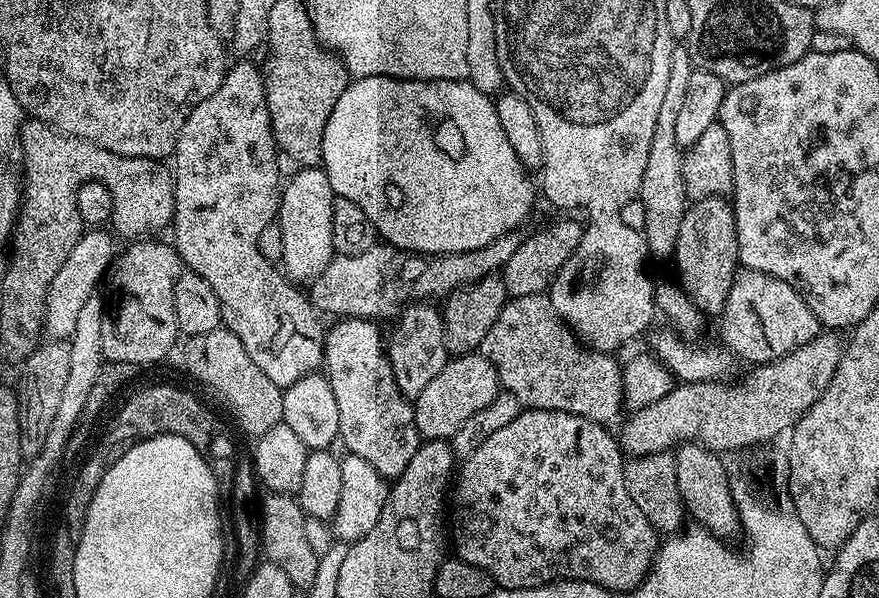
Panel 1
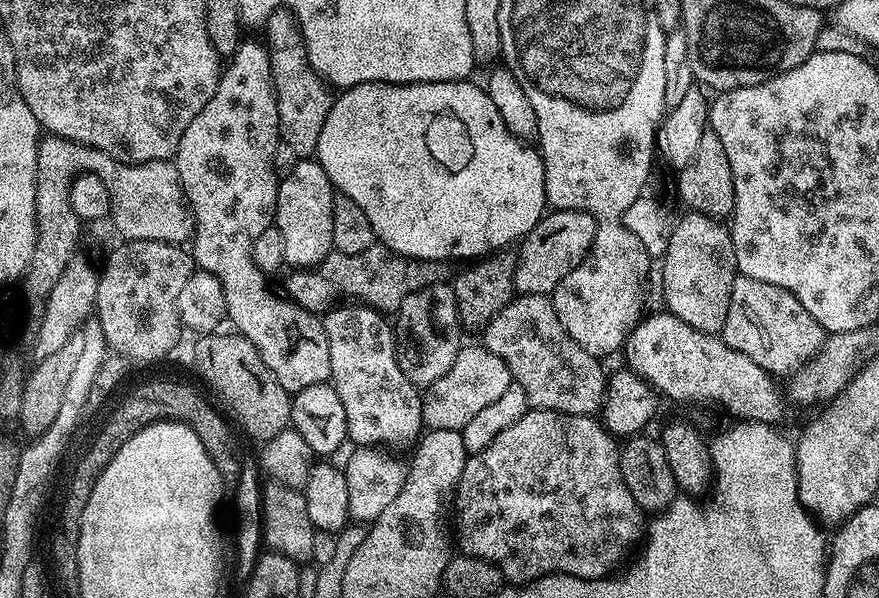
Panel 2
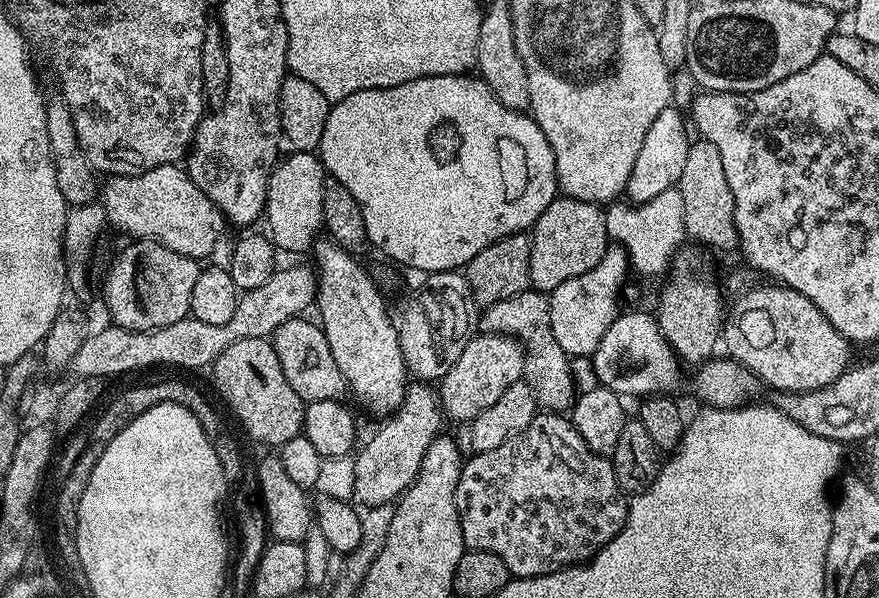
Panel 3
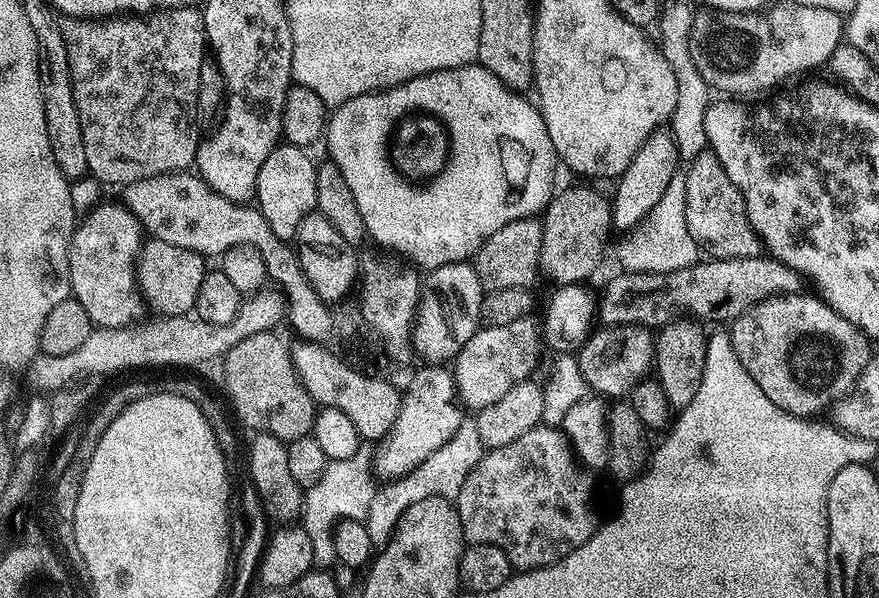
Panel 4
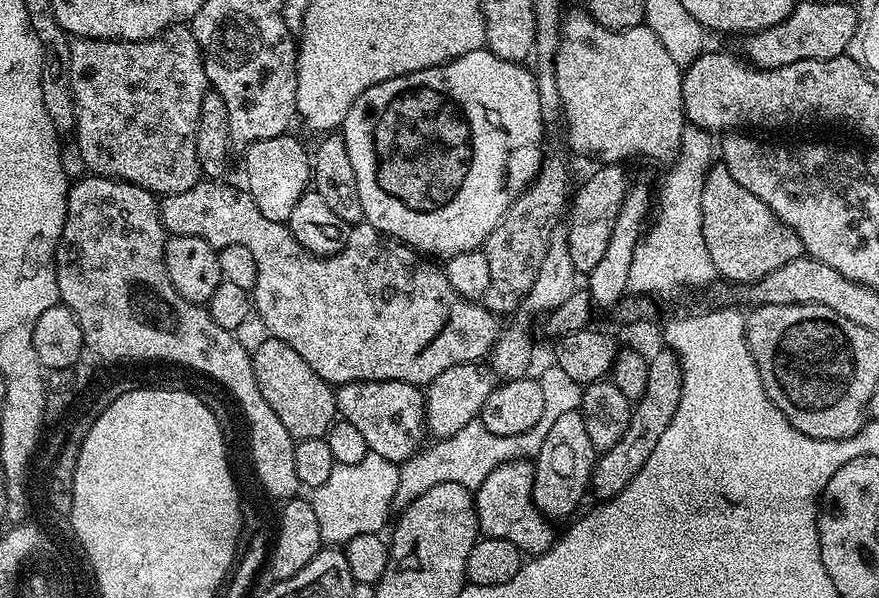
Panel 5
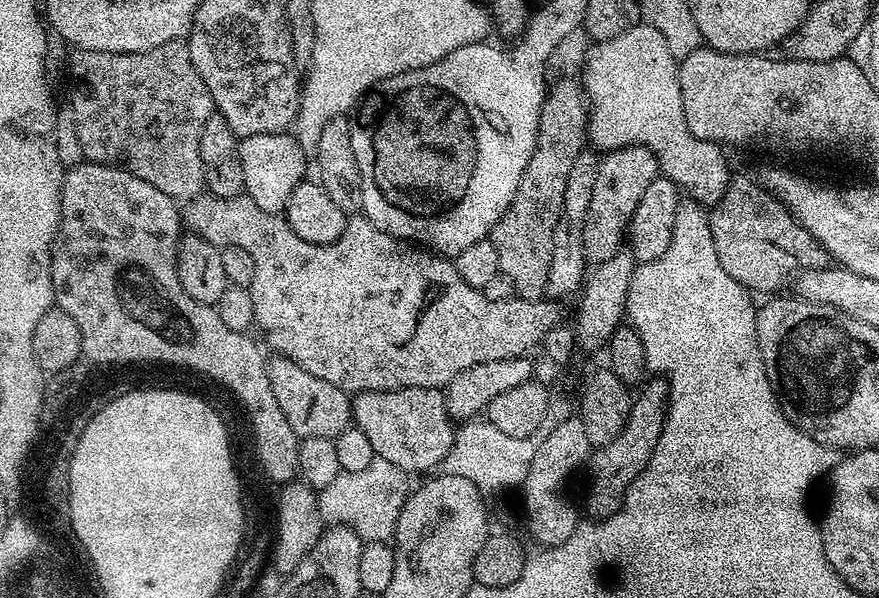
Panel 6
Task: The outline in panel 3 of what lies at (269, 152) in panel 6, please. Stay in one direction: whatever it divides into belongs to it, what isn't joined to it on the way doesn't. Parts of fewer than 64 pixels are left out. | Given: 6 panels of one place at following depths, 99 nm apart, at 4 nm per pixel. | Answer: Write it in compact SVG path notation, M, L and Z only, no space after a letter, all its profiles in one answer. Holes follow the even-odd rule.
M292 152L281 159L268 175L263 219L268 220L267 235L281 253L307 253L324 227L322 194L326 173L316 152Z

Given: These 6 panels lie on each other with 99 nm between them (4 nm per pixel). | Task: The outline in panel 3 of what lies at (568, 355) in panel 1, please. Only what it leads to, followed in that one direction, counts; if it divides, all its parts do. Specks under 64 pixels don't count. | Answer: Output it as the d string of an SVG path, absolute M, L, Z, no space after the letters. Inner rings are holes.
M529 290L487 305L480 316L479 331L493 336L514 336L524 345L523 380L534 390L534 398L541 409L559 413L573 403L572 360L565 352L557 351L554 334L550 330L550 306L543 292ZM557 351L557 352L556 352ZM551 352L556 356L548 356ZM565 407L565 408L564 408Z

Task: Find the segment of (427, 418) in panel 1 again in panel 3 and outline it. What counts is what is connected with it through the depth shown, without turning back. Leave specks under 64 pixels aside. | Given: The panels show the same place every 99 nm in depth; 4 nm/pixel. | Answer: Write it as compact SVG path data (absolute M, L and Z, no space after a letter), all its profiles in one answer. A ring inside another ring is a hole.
M476 334L458 354L458 362L439 381L438 395L445 417L470 422L482 410L487 410L502 393L524 375L524 345L514 336Z

